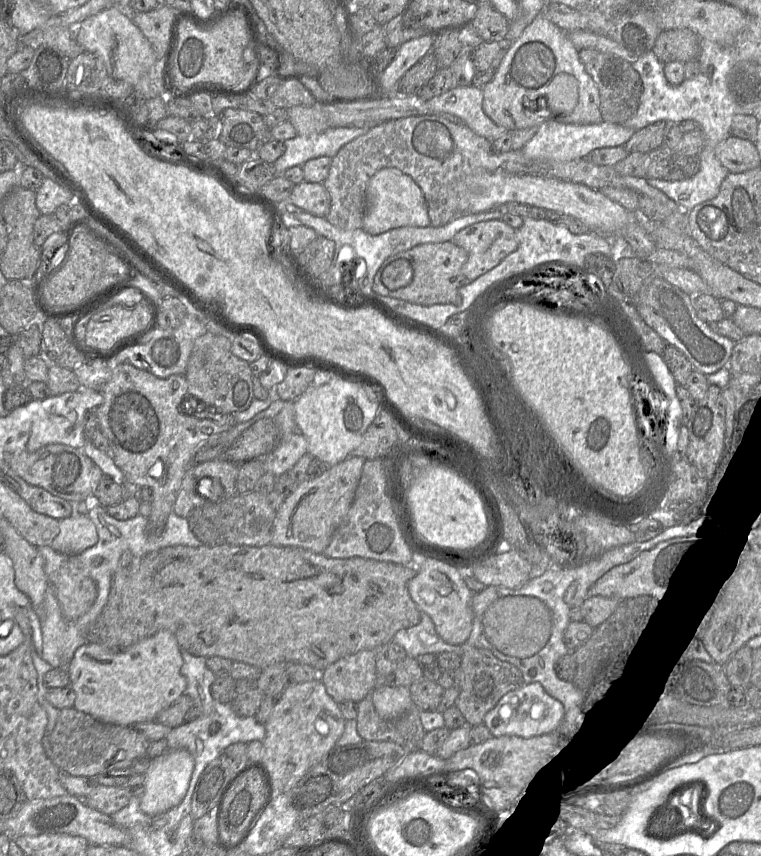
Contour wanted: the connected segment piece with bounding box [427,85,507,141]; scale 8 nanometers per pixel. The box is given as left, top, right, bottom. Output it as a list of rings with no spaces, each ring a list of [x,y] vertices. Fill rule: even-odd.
[[[457,86],[427,101],[429,114],[452,114],[474,133],[490,141],[503,136],[507,129],[494,123],[483,110],[482,88]]]

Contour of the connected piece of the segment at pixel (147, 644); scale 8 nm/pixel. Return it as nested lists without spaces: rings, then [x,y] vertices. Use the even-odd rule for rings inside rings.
[[[168,630],[156,632],[119,650],[86,643],[77,648],[66,668],[69,686],[75,693],[73,708],[106,724],[132,727],[135,724],[155,721],[158,713],[185,694],[186,679],[180,672],[182,665],[181,648],[174,634]]]

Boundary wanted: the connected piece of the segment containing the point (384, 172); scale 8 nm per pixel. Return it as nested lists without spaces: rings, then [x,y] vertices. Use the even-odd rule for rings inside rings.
[[[393,167],[383,168],[376,172],[367,184],[362,229],[368,234],[379,235],[405,226],[431,226],[423,192],[412,177],[401,170]]]

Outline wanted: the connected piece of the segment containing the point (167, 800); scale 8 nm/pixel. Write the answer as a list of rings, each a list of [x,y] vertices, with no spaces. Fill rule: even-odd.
[[[185,749],[167,750],[164,754],[151,759],[144,773],[140,809],[145,814],[155,816],[179,805],[188,791],[194,766],[193,756]]]

